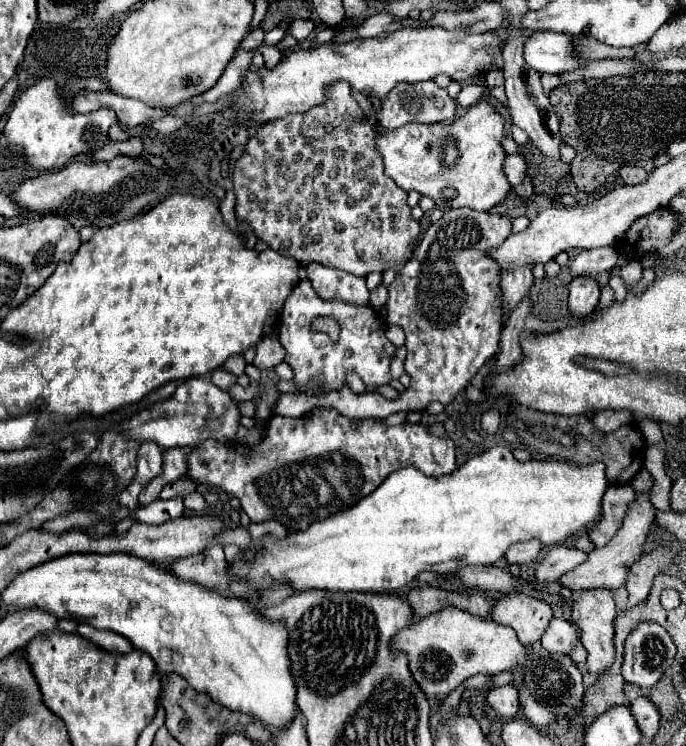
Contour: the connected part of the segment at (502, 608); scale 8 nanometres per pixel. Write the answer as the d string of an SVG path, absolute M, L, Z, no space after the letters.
M507 593L493 599L491 619L515 629L519 641L529 647L537 643L551 619L551 607L525 593Z

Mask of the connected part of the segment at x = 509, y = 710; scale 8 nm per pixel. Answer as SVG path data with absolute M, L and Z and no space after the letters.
M513 685L495 687L495 689L489 693L487 703L489 703L491 711L493 711L499 719L503 719L503 721L513 719L513 717L517 715L517 711L519 711L519 705L521 705L521 703L519 703L519 693L517 693L517 689L515 689Z

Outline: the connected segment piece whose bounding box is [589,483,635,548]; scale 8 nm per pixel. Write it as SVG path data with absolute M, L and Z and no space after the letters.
M611 485L602 500L602 517L589 529L589 539L595 547L604 547L622 526L629 503L635 499L631 485Z

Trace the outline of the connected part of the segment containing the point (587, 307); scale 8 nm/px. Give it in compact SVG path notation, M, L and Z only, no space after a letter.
M577 277L569 283L569 311L573 317L587 317L599 305L601 289L593 277Z

